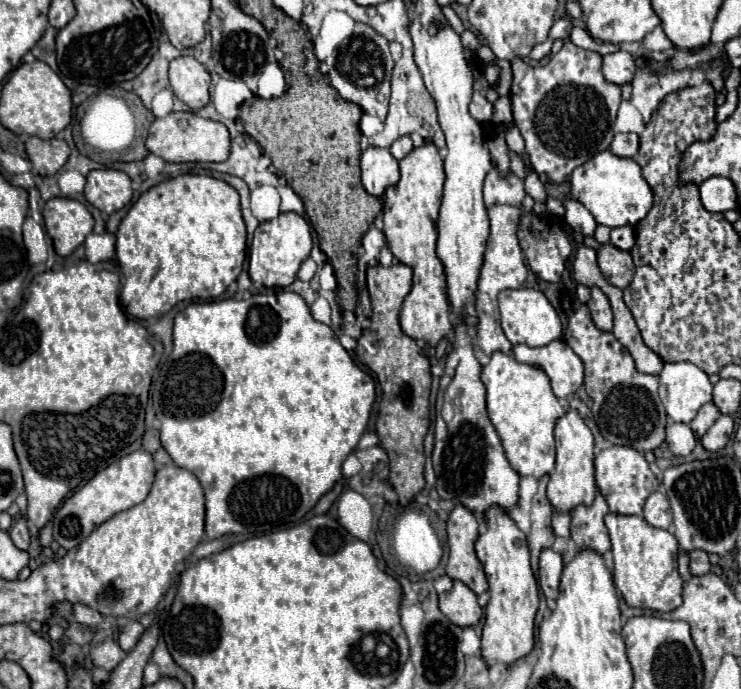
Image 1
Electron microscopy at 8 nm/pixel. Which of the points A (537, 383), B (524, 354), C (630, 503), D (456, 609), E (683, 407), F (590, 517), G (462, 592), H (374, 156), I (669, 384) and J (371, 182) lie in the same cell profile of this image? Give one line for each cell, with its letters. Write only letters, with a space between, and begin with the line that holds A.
A
B
C
D G
E I
F
H J

